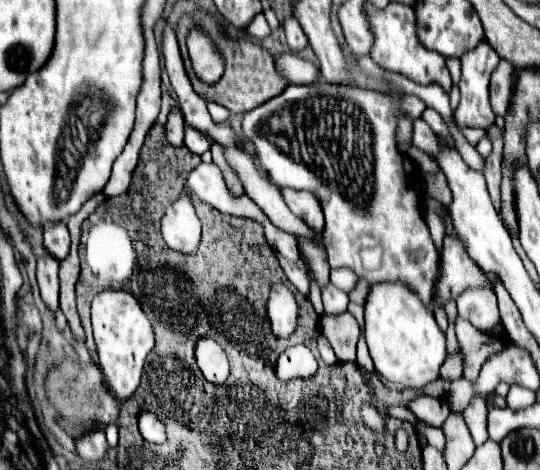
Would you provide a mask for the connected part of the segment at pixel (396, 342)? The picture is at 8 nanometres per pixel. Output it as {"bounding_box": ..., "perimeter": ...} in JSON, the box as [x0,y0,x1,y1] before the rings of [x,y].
{"bounding_box":[364,282,446,388],"perimeter":[[[390,282],[374,284],[366,298],[364,320],[366,320],[364,336],[370,348],[370,356],[374,360],[376,372],[382,378],[386,378],[398,388],[422,388],[428,382],[440,378],[440,366],[446,360],[446,338],[440,332],[434,314],[424,304],[420,304],[420,300],[414,296],[414,292],[410,292],[410,288],[406,288],[404,284],[390,284]]]}

